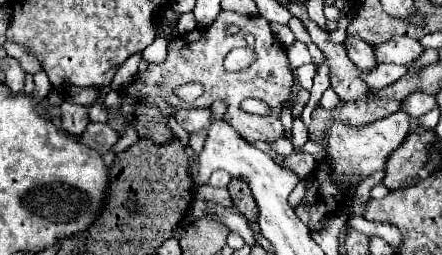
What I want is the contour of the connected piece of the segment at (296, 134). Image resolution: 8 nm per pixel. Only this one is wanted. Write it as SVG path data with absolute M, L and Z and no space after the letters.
M301 117L293 119L293 145L295 147L303 147L303 143L307 143L307 127L303 123Z

